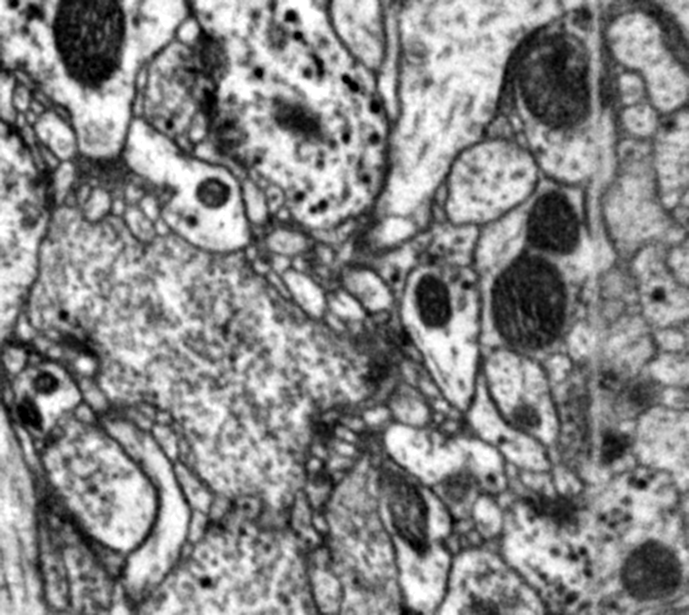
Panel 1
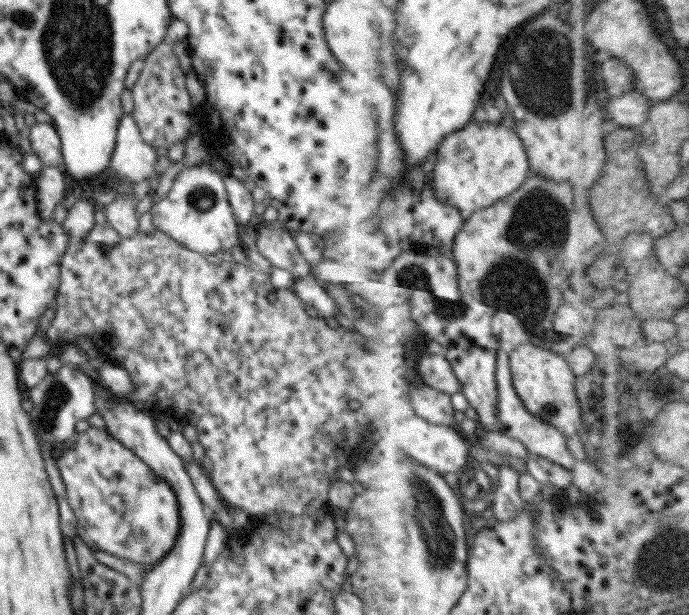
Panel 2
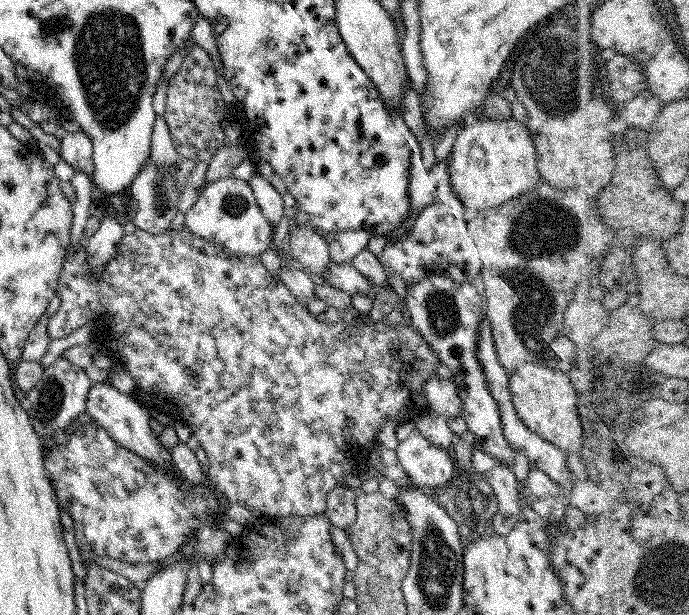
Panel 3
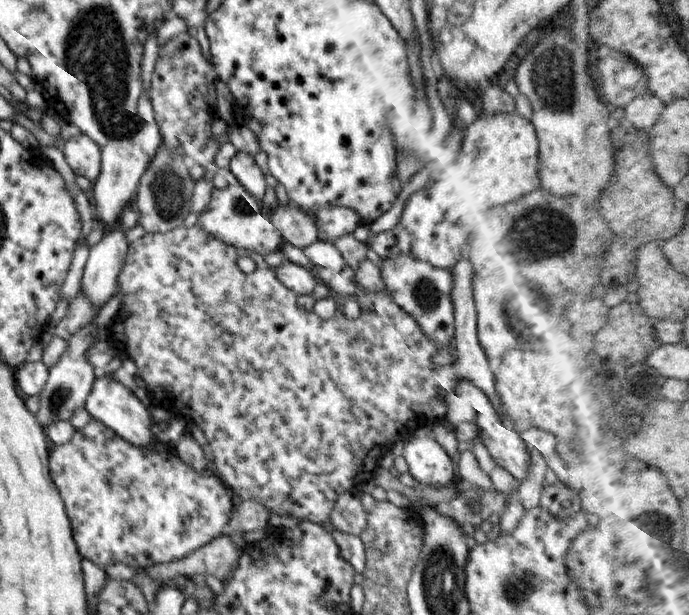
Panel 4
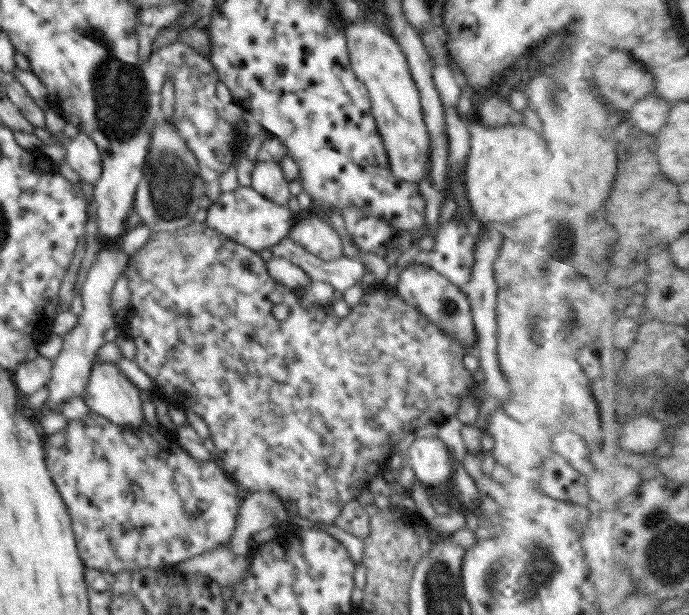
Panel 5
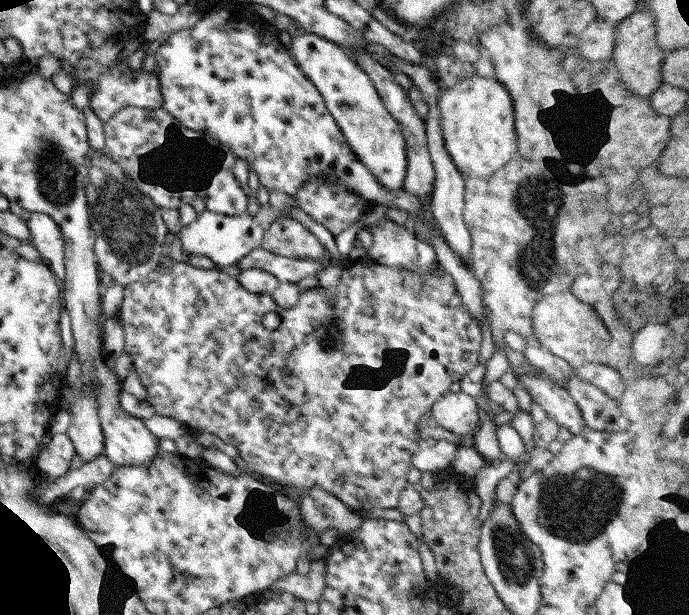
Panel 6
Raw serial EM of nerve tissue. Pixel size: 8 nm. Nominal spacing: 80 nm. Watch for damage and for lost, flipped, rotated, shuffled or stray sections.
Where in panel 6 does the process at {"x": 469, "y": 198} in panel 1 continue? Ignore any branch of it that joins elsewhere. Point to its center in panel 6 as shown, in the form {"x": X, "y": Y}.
{"x": 479, "y": 130}

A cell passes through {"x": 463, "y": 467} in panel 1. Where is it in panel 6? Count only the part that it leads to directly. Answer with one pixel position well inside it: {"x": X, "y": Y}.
{"x": 457, "y": 411}

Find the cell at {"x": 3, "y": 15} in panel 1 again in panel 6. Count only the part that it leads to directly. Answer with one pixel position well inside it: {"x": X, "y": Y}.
{"x": 16, "y": 135}

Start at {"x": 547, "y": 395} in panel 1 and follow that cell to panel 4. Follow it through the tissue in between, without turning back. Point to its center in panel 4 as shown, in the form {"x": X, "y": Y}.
{"x": 535, "y": 392}

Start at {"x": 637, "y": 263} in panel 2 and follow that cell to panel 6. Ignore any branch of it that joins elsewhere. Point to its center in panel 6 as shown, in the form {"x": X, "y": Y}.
{"x": 678, "y": 210}

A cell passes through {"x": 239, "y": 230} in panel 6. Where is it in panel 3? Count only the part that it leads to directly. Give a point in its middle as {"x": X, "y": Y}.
{"x": 227, "y": 214}

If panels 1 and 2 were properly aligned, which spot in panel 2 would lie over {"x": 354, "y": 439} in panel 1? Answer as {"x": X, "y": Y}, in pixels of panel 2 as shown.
{"x": 375, "y": 451}

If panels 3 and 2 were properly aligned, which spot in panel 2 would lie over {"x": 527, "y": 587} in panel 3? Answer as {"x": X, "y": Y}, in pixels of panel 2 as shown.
{"x": 532, "y": 568}

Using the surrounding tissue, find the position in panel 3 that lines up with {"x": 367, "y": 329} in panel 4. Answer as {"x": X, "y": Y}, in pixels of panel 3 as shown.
{"x": 364, "y": 327}

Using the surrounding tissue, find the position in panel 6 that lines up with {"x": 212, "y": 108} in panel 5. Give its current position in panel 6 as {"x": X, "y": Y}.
{"x": 142, "y": 147}

